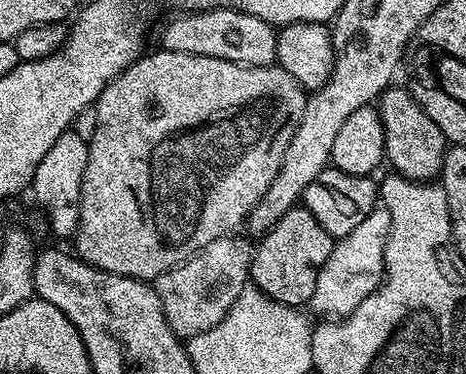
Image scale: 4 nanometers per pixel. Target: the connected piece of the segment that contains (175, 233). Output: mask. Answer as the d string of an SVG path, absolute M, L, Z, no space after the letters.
M159 48L158 53L147 52L129 65L116 79L104 87L104 91L94 102L96 109L96 133L88 143L88 167L84 167L82 180L82 202L78 220L77 256L92 267L103 269L116 275L131 277L137 281L153 282L164 271L186 261L200 247L212 243L218 237L233 234L237 225L241 226L249 217L252 207L272 187L272 179L282 170L282 160L294 138L296 127L306 110L307 90L302 88L281 65L237 65L224 59L181 53Z

